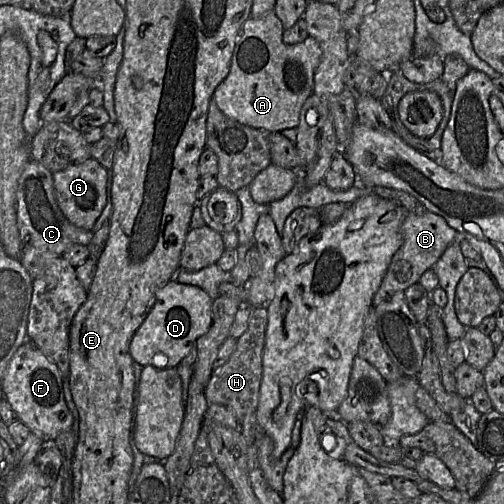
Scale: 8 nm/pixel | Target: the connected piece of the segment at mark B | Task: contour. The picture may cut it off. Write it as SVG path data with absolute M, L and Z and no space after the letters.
M426 211L418 215L407 213L402 223L403 243L393 255L387 272L372 301L374 307L390 299L398 291L404 291L409 286L417 283L420 277L429 269L433 269L436 262L453 242L460 243L463 237L451 228L446 220L437 214Z

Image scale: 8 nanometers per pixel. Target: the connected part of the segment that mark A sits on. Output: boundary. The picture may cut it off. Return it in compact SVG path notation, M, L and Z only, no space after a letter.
M274 10L260 18L249 17L239 31L229 73L213 93L216 105L228 118L269 133L298 127L301 108L313 93L314 75L322 58L316 39L309 36L301 43L289 45L282 40L283 31L282 22Z

